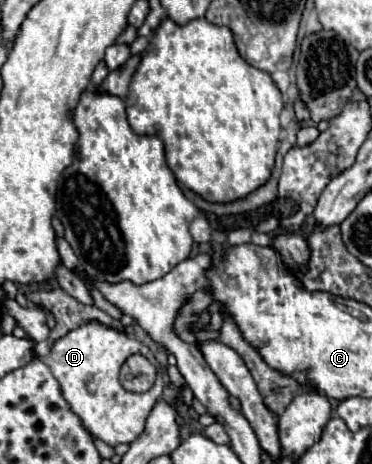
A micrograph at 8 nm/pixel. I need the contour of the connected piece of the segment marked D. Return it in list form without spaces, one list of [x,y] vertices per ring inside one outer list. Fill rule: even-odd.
[[[92,321],[92,323],[84,323],[80,325],[78,329],[72,329],[70,333],[66,333],[64,337],[60,337],[58,341],[54,341],[52,349],[50,349],[50,355],[44,357],[44,363],[50,365],[52,369],[52,375],[56,377],[56,381],[60,383],[60,389],[62,389],[62,397],[66,399],[66,403],[70,405],[72,413],[76,413],[82,421],[82,425],[92,433],[96,435],[98,439],[102,439],[104,443],[108,443],[110,447],[116,447],[118,443],[132,443],[144,429],[144,421],[146,417],[150,415],[152,407],[156,405],[156,401],[162,397],[162,389],[164,389],[164,381],[162,379],[156,379],[156,383],[146,391],[146,393],[132,393],[132,391],[126,391],[122,385],[120,385],[120,379],[118,379],[118,373],[120,373],[120,367],[122,363],[134,355],[134,353],[140,353],[142,349],[142,343],[130,335],[126,335],[124,331],[118,331],[118,329],[110,329],[110,327],[104,327],[102,323],[98,321]]]

